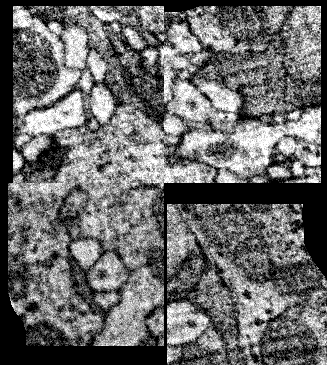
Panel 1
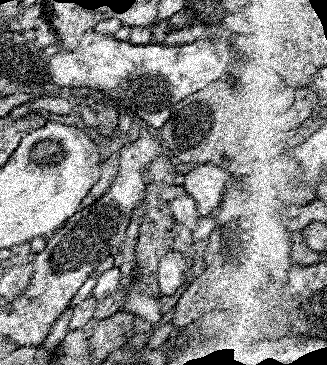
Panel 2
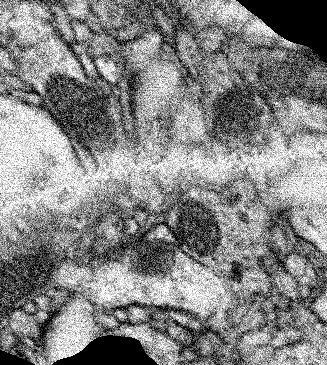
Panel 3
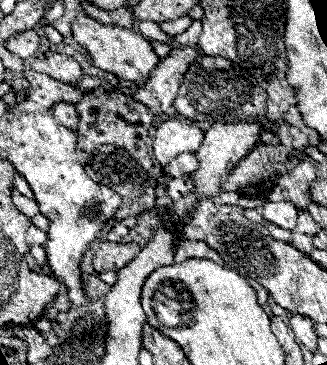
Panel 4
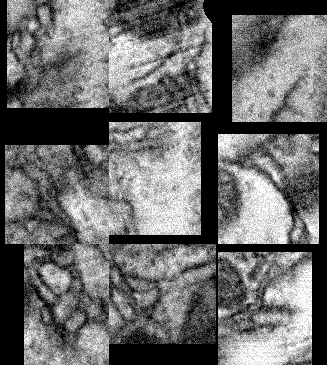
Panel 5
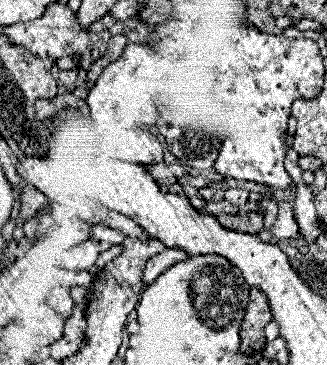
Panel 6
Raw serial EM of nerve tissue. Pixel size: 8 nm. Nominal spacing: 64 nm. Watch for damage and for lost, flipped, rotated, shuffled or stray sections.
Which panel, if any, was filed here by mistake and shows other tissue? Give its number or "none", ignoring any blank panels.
1

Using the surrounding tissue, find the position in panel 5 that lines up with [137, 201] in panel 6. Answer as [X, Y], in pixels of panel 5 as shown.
[286, 349]

